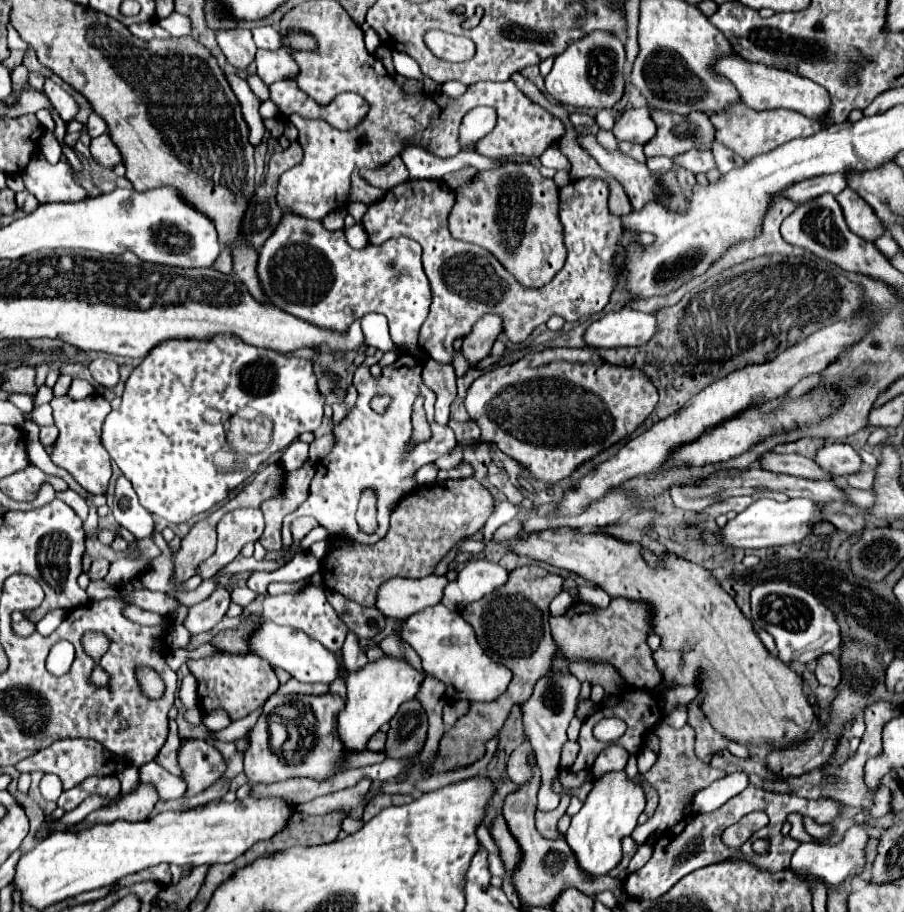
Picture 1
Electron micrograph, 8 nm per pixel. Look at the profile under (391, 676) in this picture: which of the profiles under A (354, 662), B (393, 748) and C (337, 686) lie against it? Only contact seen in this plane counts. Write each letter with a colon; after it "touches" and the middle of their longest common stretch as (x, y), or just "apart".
A: touches (358, 670)
B: touches (399, 706)
C: touches (346, 687)

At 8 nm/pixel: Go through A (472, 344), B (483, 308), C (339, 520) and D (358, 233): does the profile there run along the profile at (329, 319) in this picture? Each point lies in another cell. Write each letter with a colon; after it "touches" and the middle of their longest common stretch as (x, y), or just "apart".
A: apart
B: touches (424, 274)
C: touches (412, 353)
D: touches (353, 246)

